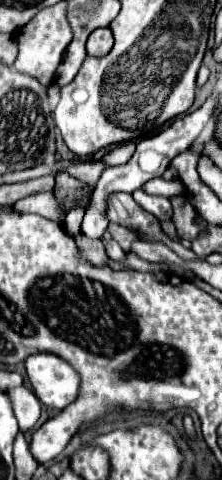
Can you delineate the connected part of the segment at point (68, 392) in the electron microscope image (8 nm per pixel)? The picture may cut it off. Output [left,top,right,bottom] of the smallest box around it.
[25,353,79,409]

